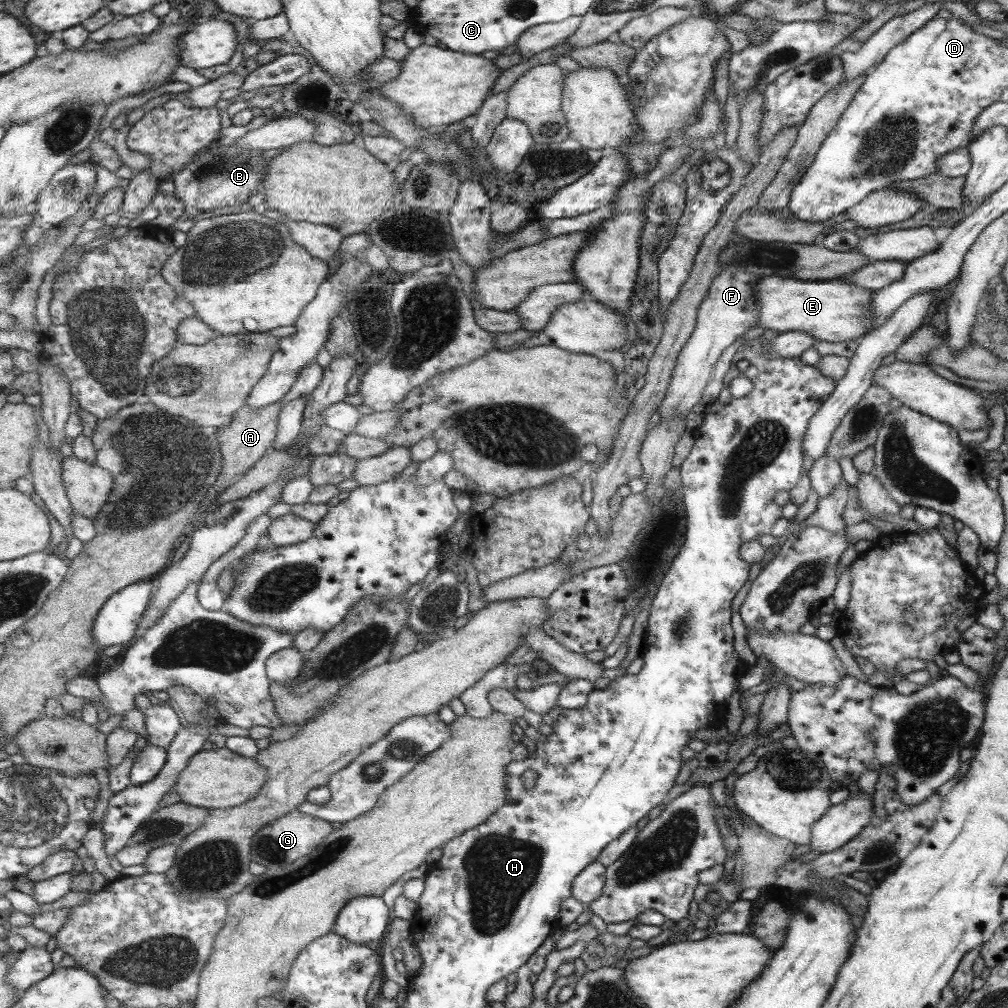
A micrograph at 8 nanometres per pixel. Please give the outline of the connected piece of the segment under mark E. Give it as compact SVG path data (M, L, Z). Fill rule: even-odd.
M769 276L759 279L755 287L760 304L760 320L756 326L779 332L805 332L816 341L829 343L857 341L869 334L872 322L866 315L874 291L855 284L845 284L841 279L812 281Z

